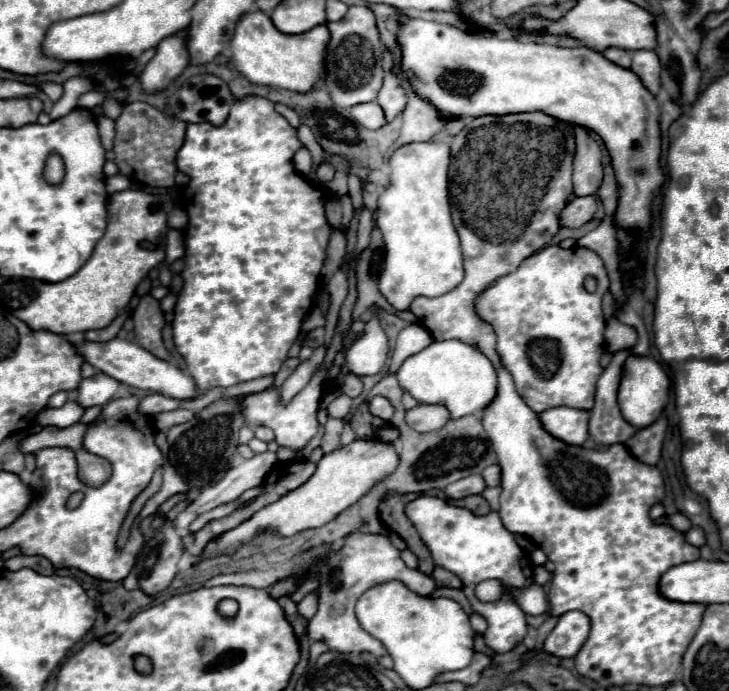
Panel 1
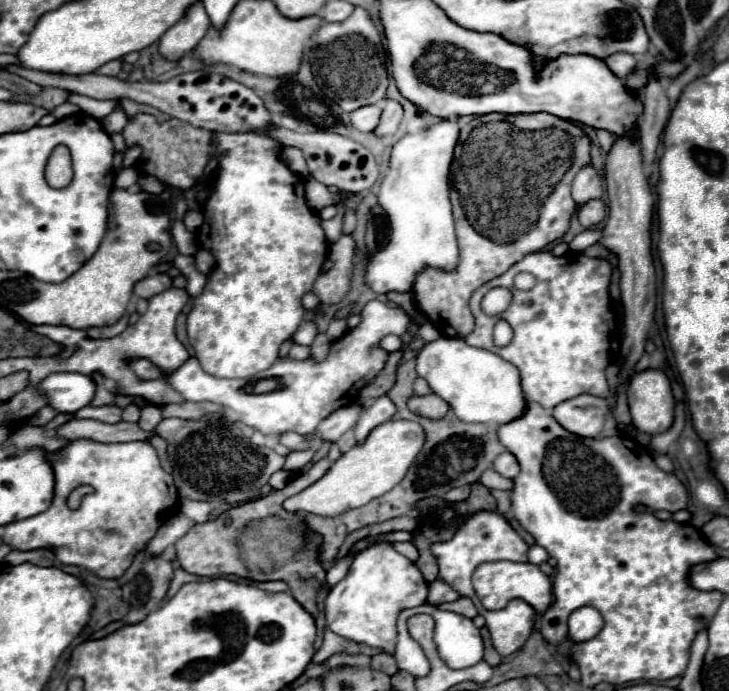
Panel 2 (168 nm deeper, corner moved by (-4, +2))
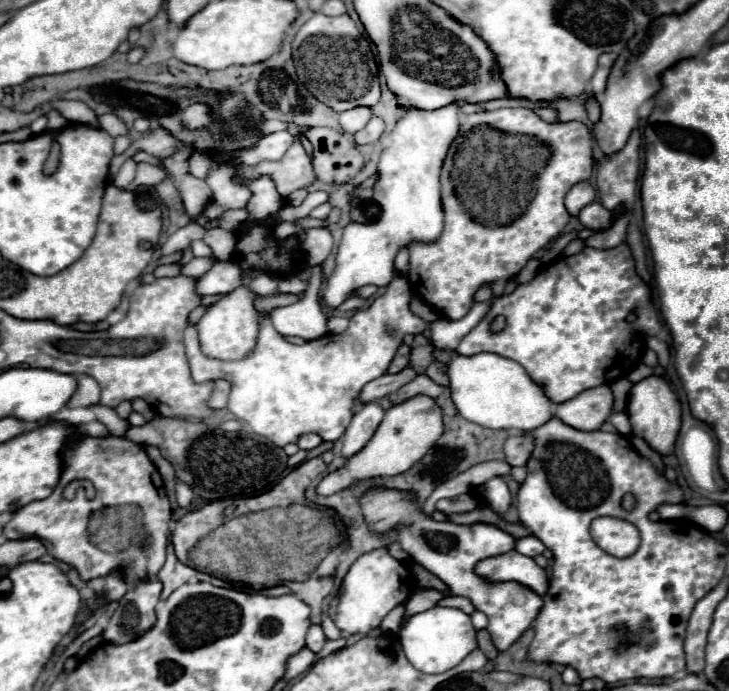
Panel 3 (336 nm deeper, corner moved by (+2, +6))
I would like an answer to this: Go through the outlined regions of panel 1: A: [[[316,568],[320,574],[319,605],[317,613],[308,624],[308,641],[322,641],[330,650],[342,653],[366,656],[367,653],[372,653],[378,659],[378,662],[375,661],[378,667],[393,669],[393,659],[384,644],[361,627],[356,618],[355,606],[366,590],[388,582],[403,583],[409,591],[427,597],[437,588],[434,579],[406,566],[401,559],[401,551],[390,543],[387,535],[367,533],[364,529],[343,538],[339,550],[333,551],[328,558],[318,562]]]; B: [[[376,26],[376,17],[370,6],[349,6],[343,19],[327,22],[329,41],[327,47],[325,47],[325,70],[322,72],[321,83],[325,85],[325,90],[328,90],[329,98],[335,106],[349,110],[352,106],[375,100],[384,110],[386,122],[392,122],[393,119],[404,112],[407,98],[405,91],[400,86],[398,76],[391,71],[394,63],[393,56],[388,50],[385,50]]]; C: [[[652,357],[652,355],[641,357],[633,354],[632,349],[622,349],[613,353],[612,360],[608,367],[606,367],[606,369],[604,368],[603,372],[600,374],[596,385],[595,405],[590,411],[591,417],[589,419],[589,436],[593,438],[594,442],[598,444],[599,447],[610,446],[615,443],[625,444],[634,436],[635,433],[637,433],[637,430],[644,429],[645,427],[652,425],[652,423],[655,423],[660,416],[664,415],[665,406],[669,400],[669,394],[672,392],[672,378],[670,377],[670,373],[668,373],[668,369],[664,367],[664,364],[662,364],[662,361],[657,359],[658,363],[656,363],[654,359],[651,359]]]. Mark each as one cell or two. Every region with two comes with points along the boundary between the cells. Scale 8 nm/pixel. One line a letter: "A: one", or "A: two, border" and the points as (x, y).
A: one
B: two, border (385, 50), (382, 60), (384, 75), (375, 100)
C: two, border (632, 353), (624, 361), (622, 367), (616, 402), (622, 417), (637, 429)

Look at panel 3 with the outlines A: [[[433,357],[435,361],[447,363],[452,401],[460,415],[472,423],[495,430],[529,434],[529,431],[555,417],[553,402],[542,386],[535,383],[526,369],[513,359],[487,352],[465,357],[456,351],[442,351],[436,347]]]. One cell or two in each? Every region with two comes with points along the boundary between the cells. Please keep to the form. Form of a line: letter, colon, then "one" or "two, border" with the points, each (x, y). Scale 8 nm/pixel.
A: one

